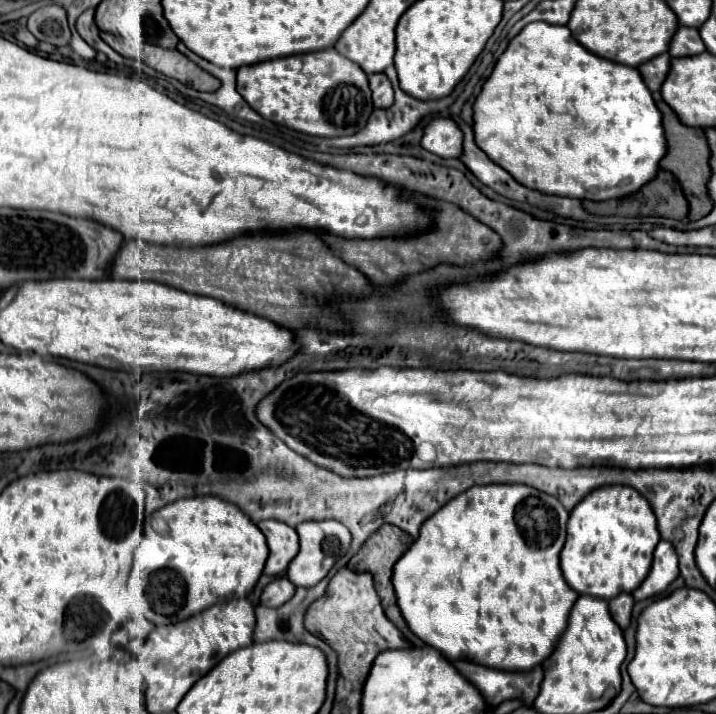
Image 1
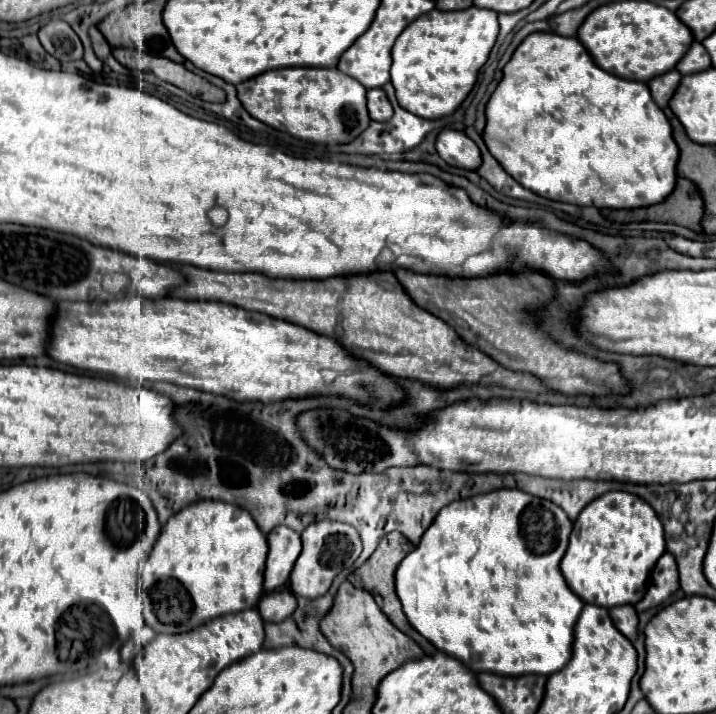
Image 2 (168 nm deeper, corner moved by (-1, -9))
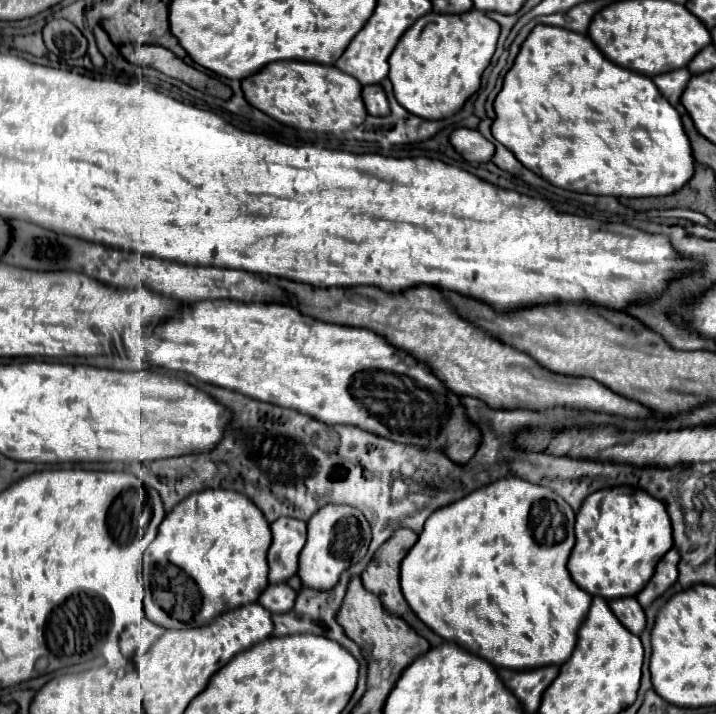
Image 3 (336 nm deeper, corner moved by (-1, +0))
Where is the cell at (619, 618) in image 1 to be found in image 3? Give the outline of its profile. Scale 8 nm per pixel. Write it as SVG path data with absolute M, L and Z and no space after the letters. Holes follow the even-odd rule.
M616 598L616 600L608 600L608 606L612 608L614 616L630 632L636 632L636 636L644 630L646 618L644 618L644 610L642 610L642 606L638 604L636 598Z

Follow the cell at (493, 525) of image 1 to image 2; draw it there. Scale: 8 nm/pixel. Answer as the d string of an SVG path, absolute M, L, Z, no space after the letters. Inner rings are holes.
M498 489L486 495L476 495L476 497L446 505L436 515L436 521L432 521L432 525L426 529L420 545L410 555L404 557L404 561L398 565L398 571L396 571L396 593L402 601L402 607L410 625L416 631L420 631L422 637L426 637L440 651L460 659L464 665L468 665L476 673L488 671L488 673L510 675L510 677L518 677L524 673L540 673L540 675L556 673L556 669L562 669L568 663L568 657L572 657L572 629L576 625L576 617L580 617L580 609L584 607L584 601L570 591L560 571L560 561L566 553L570 531L572 531L572 521L568 519L564 509L560 509L552 501L528 495L520 489Z

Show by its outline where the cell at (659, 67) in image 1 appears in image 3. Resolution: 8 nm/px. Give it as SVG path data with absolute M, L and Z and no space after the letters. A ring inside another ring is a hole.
M678 68L678 70L672 70L672 72L664 72L664 74L658 74L652 78L652 82L658 86L660 94L670 102L670 104L678 104L680 100L680 94L686 86L686 82L690 80L690 72L686 68Z

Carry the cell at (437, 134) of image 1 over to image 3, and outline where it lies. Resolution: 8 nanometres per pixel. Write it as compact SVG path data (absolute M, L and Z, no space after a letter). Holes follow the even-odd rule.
M456 128L450 134L450 144L468 162L488 162L494 152L494 144L488 142L478 130Z

